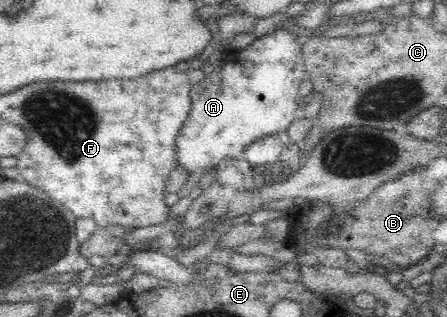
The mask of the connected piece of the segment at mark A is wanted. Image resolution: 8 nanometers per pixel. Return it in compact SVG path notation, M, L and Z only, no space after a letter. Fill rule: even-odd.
M277 29L267 32L265 35L253 39L251 44L248 44L247 47L241 49L241 51L234 51L232 55L232 60L229 58L225 59L225 64L221 65L220 68L213 70L211 73L207 74L205 79L200 83L195 83L191 85L191 111L187 115L188 119L185 119L185 123L181 125L179 133L177 134L177 162L178 165L181 165L187 171L199 171L205 169L210 171L213 167L221 168L222 161L225 159L238 160L242 158L245 149L251 144L254 143L258 138L266 137L265 135L277 135L280 131L286 131L289 128L291 123L294 123L297 119L295 112L297 111L298 104L296 100L298 98L300 84L302 81L307 78L307 73L305 69L302 45L297 42L297 35L295 33L290 33L289 30Z

